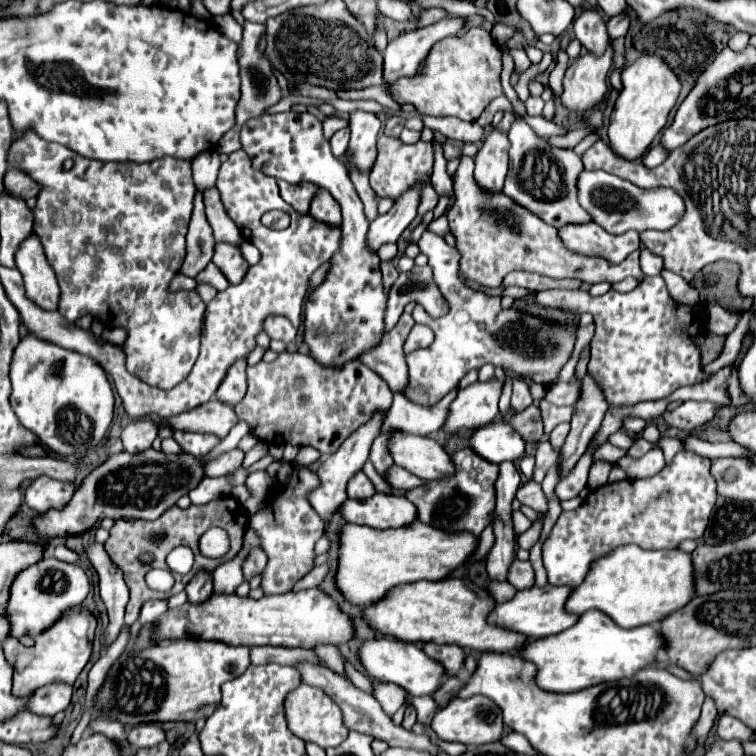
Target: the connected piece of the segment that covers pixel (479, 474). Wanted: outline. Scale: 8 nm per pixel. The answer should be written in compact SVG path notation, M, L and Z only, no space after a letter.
M463 448L463 450L455 452L451 458L457 468L453 478L427 482L425 490L421 484L419 488L407 490L405 498L417 506L417 520L443 528L443 530L449 530L449 532L467 530L467 532L473 532L475 536L479 536L483 532L483 528L491 522L489 512L495 510L495 480L499 476L497 474L499 466L491 464L489 460L483 460L471 448Z

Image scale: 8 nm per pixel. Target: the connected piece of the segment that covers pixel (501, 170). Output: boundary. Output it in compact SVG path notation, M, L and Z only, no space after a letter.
M495 128L485 136L481 150L475 156L475 180L483 192L501 192L507 174L507 134Z

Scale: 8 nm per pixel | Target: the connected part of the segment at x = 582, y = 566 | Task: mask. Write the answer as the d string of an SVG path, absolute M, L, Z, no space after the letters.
M687 450L677 452L671 464L667 464L661 472L657 472L651 478L627 478L621 482L595 488L577 510L561 512L557 524L551 530L551 536L543 544L543 564L547 570L549 584L555 586L565 584L573 588L579 586L587 578L591 564L609 554L611 550L615 550L617 546L637 544L647 550L663 550L663 548L679 548L683 540L701 538L713 514L715 498L717 498L715 480L709 472L709 460Z

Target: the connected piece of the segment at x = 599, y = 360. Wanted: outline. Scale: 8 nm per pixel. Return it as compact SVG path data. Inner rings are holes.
M661 275L646 277L634 290L628 293L609 290L603 296L591 296L585 290L543 290L537 294L537 302L545 308L561 310L571 316L581 316L589 312L595 318L595 336L591 340L591 360L589 372L595 376L609 404L637 404L643 400L667 398L681 386L701 384L709 378L701 364L701 348L697 340L705 334L705 310L701 304L692 309L681 305L670 296Z

